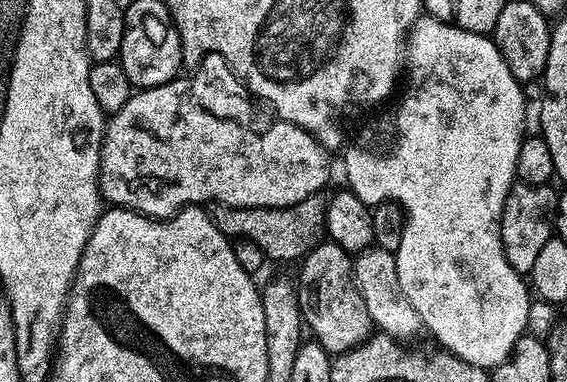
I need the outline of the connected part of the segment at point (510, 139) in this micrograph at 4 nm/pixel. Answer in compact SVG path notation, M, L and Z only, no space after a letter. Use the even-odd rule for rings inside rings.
M423 16L418 19L418 22L414 26L413 30L410 31L410 36L407 40L407 78L409 74L409 87L405 90L405 95L401 98L401 103L398 104L397 110L393 110L390 114L385 114L382 116L378 122L373 122L370 126L365 126L361 130L361 135L357 139L350 141L348 145L344 147L343 155L345 154L345 178L347 181L348 189L352 190L355 196L359 196L359 200L363 200L366 206L370 208L376 208L378 205L384 202L395 202L401 209L404 211L404 225L401 226L401 239L399 240L399 246L395 251L397 255L397 267L399 268L399 288L403 288L403 296L407 296L407 300L411 300L411 308L415 308L415 312L419 316L421 321L421 326L424 327L426 331L431 335L435 330L435 334L441 334L441 338L445 338L445 347L444 349L450 350L455 356L461 357L462 354L465 356L463 360L469 361L470 358L473 358L473 364L476 362L494 362L495 365L499 365L497 358L501 358L501 354L504 354L506 357L509 357L512 354L513 349L515 348L516 342L513 341L513 338L516 338L517 341L521 339L521 335L517 333L517 330L521 331L522 334L526 333L526 330L521 327L521 322L527 325L527 314L525 312L525 300L531 296L530 287L527 286L524 290L521 290L521 285L526 282L526 279L523 277L522 280L517 282L519 278L513 278L513 273L515 273L515 268L509 270L511 264L505 266L505 263L508 262L507 256L501 258L501 254L505 251L503 248L503 240L497 242L497 238L501 235L501 217L503 216L503 204L507 200L507 192L512 188L513 183L516 179L517 173L515 172L515 160L519 160L519 148L521 147L521 142L527 136L527 129L525 130L525 94L523 91L522 83L519 83L515 80L515 76L511 76L511 68L507 68L507 64L503 64L503 56L499 52L499 48L496 44L493 43L492 37L476 34L475 32L467 32L463 28L458 26L452 26L450 22L441 22L439 19L432 16Z

